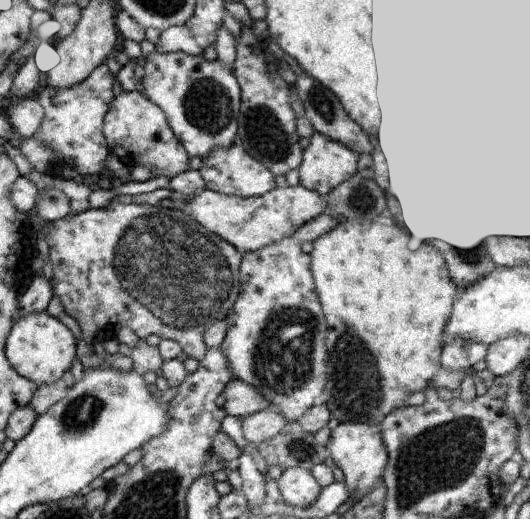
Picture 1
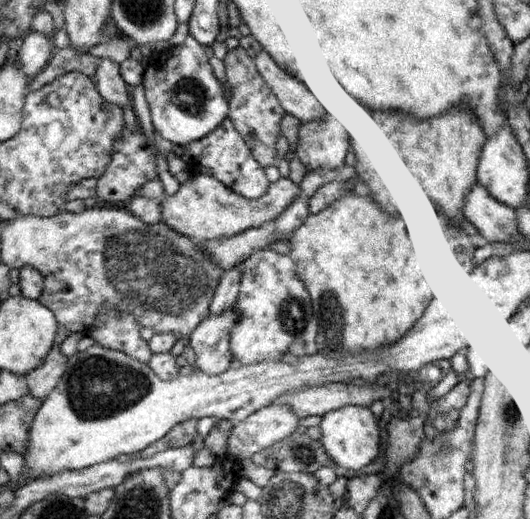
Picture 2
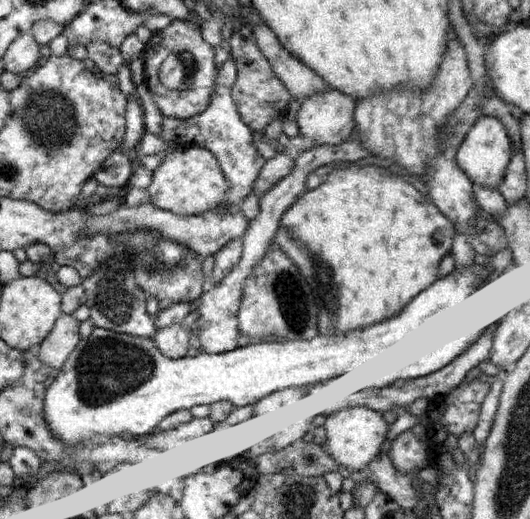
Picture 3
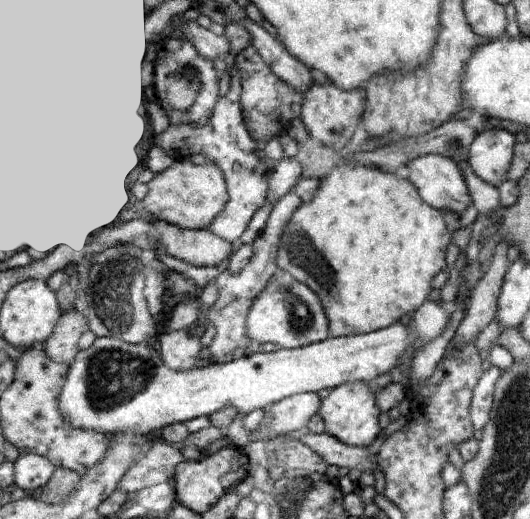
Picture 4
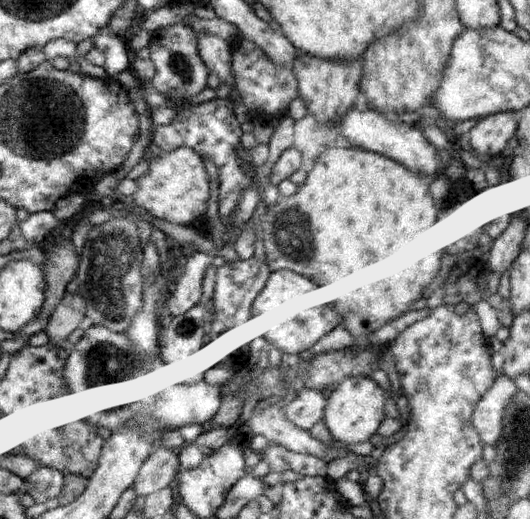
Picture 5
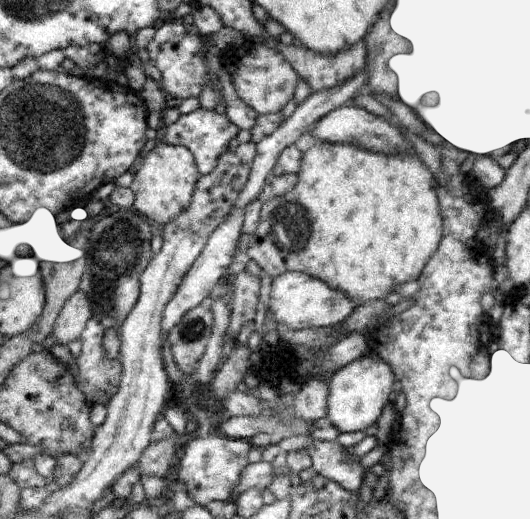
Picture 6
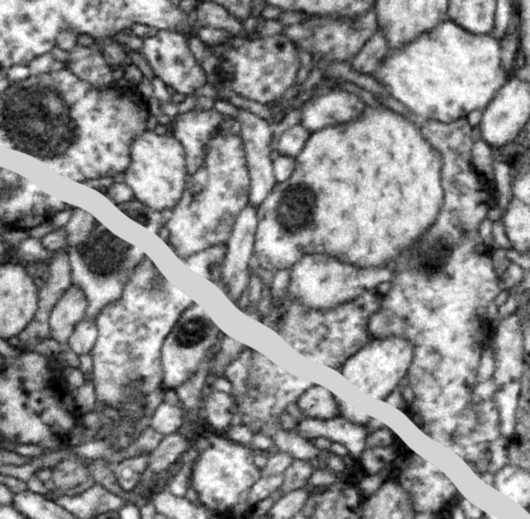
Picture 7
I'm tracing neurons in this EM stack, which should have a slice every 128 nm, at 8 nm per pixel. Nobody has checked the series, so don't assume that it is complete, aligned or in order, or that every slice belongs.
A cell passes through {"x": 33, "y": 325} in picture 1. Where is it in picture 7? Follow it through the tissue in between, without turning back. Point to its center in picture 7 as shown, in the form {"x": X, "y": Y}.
{"x": 8, "y": 299}

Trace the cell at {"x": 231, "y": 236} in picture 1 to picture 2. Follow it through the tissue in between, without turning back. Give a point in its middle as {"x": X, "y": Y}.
{"x": 203, "y": 207}

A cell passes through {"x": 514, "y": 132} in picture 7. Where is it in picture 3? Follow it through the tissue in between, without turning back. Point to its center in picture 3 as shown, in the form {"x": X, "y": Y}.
{"x": 485, "y": 155}

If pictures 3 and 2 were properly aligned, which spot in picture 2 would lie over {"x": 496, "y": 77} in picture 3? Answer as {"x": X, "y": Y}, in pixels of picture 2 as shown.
{"x": 511, "y": 84}

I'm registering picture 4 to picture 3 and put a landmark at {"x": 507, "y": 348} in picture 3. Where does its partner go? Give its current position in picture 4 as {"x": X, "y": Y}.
{"x": 500, "y": 334}

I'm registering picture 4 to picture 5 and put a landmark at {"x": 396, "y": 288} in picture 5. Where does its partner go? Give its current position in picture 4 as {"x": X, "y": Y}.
{"x": 393, "y": 281}

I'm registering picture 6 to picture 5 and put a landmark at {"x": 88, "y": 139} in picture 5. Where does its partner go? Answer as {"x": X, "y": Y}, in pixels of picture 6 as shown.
{"x": 92, "y": 148}

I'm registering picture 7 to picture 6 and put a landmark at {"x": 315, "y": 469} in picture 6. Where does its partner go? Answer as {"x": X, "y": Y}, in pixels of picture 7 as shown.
{"x": 312, "y": 473}

